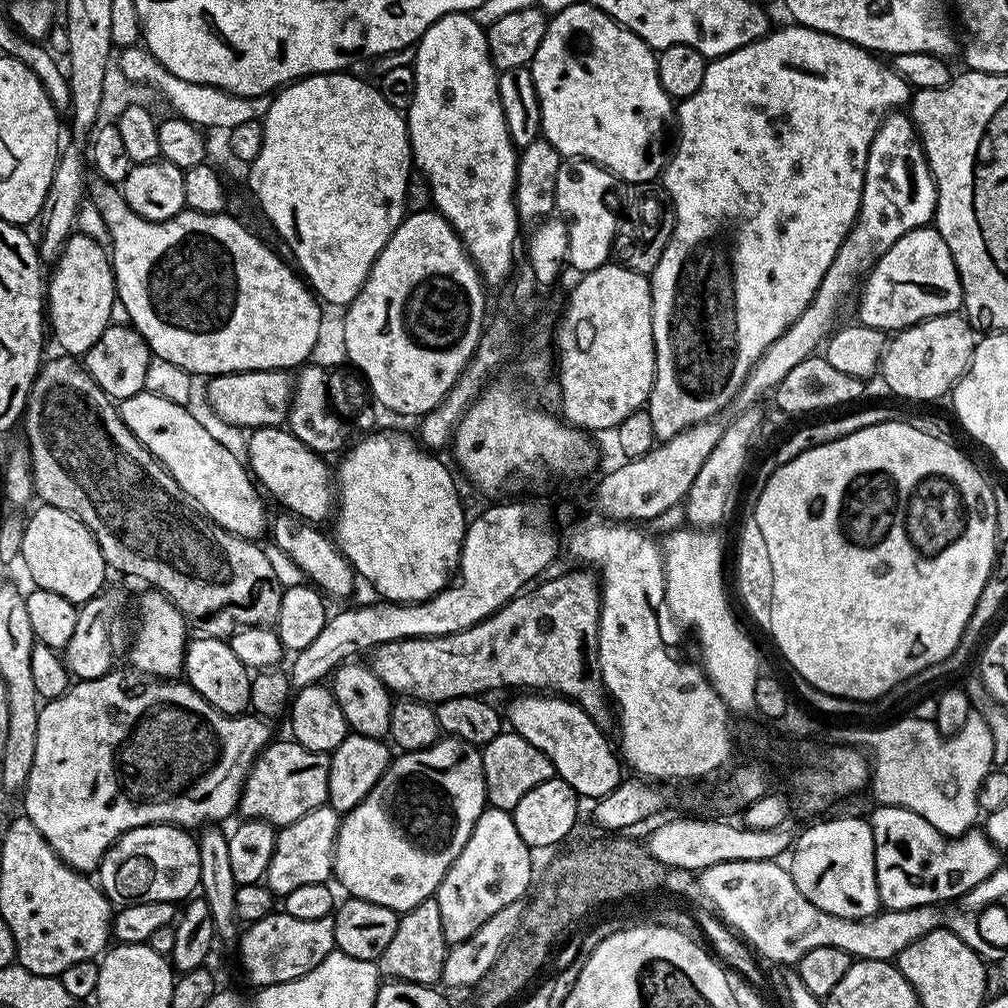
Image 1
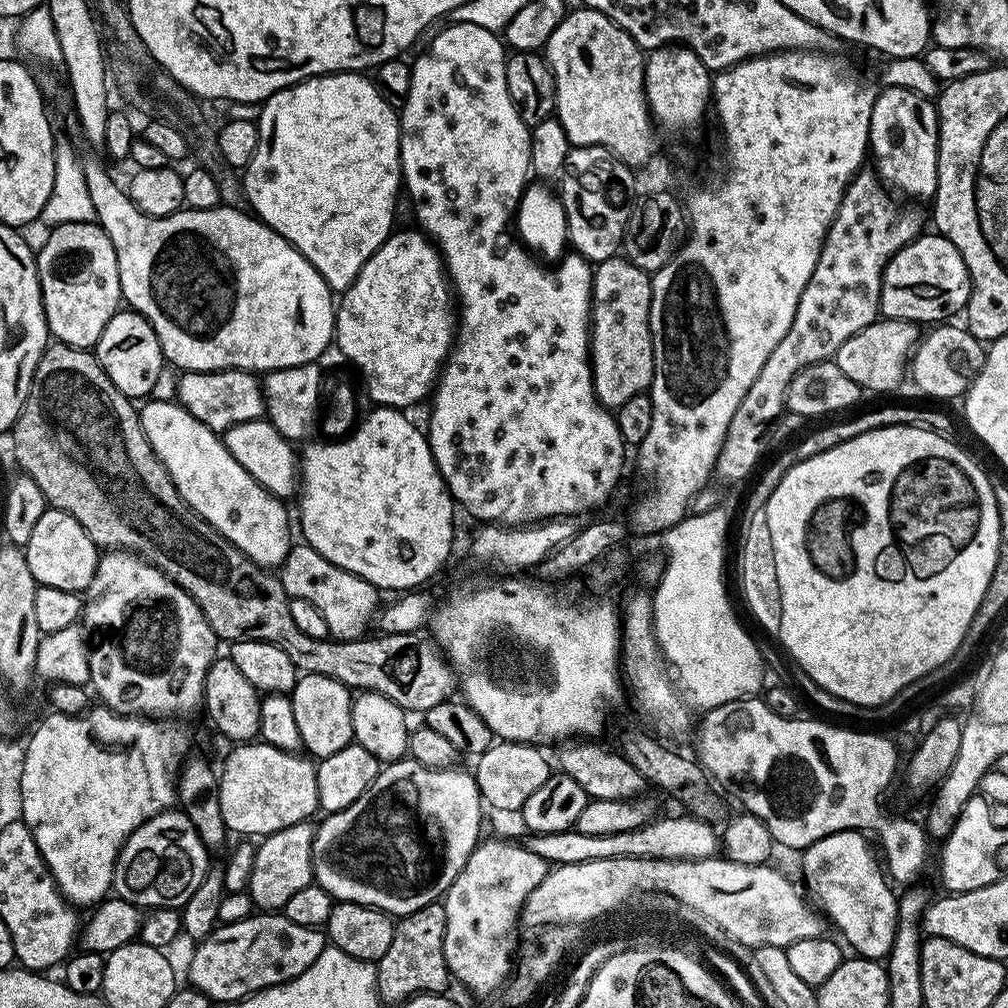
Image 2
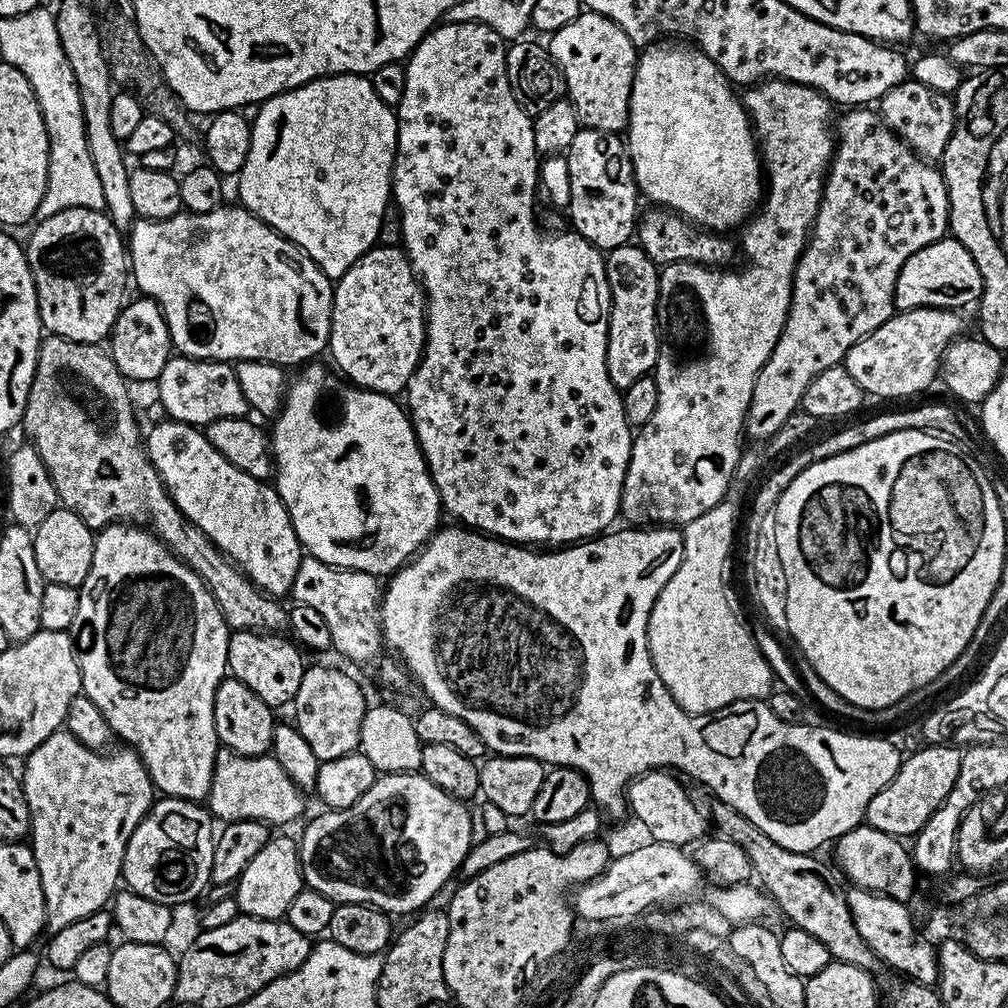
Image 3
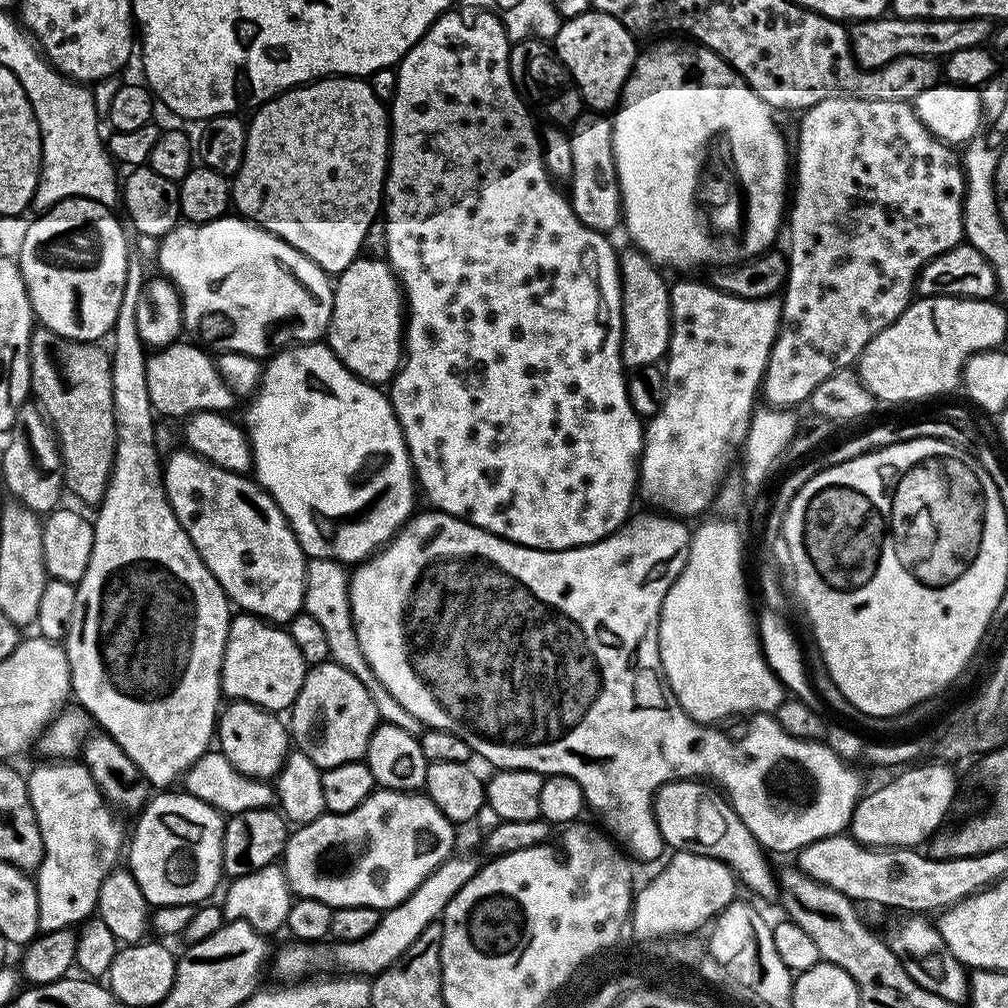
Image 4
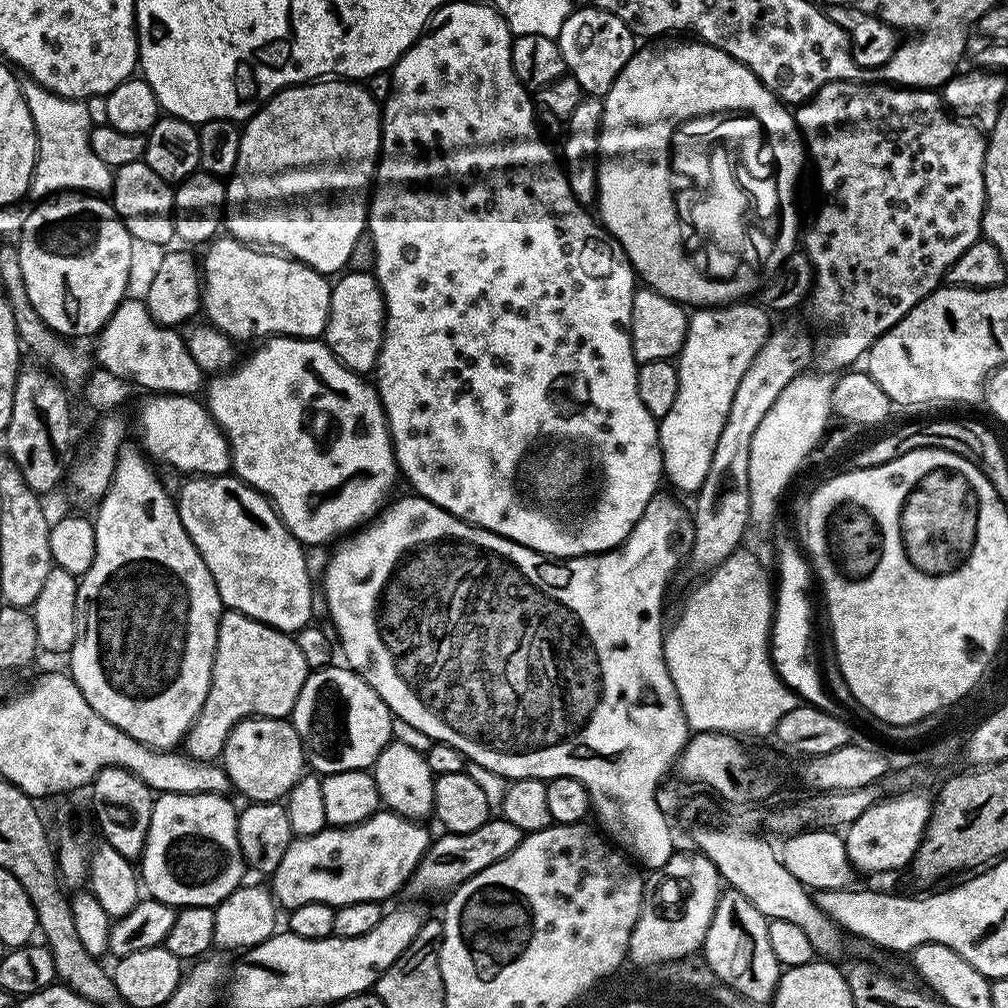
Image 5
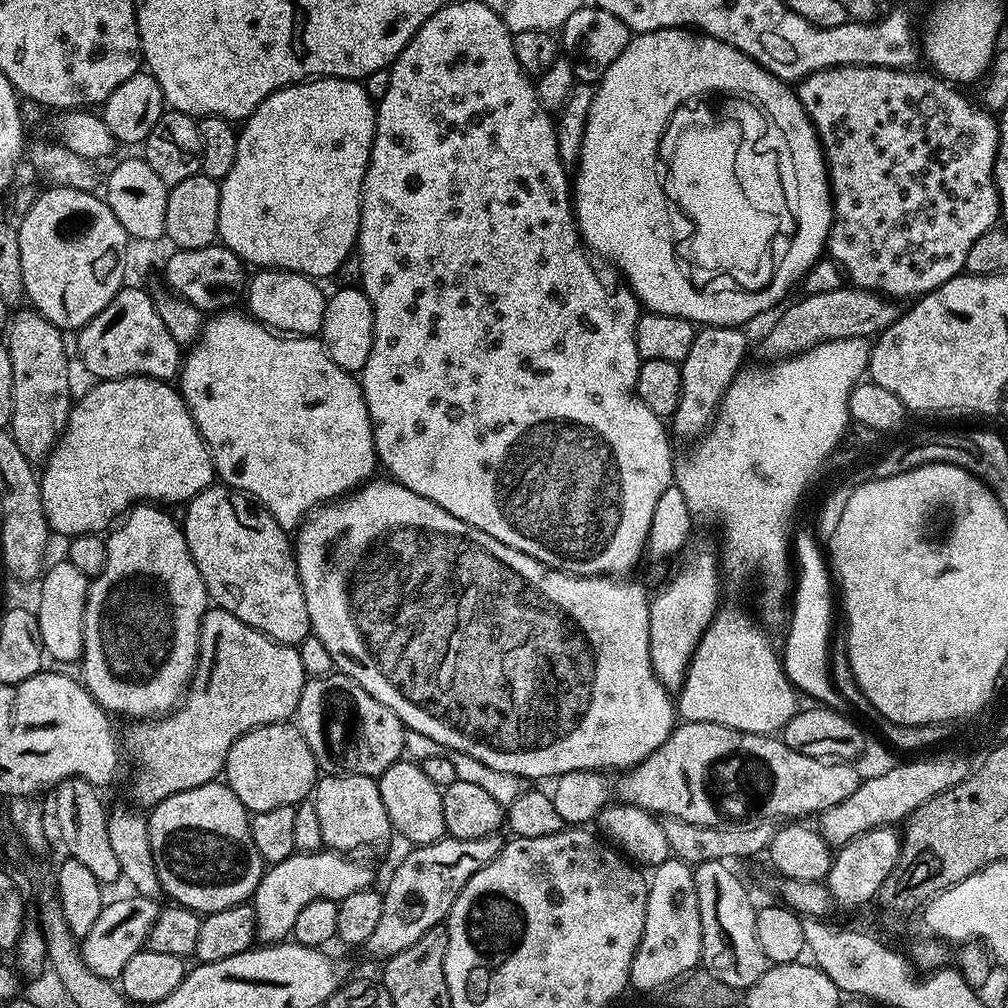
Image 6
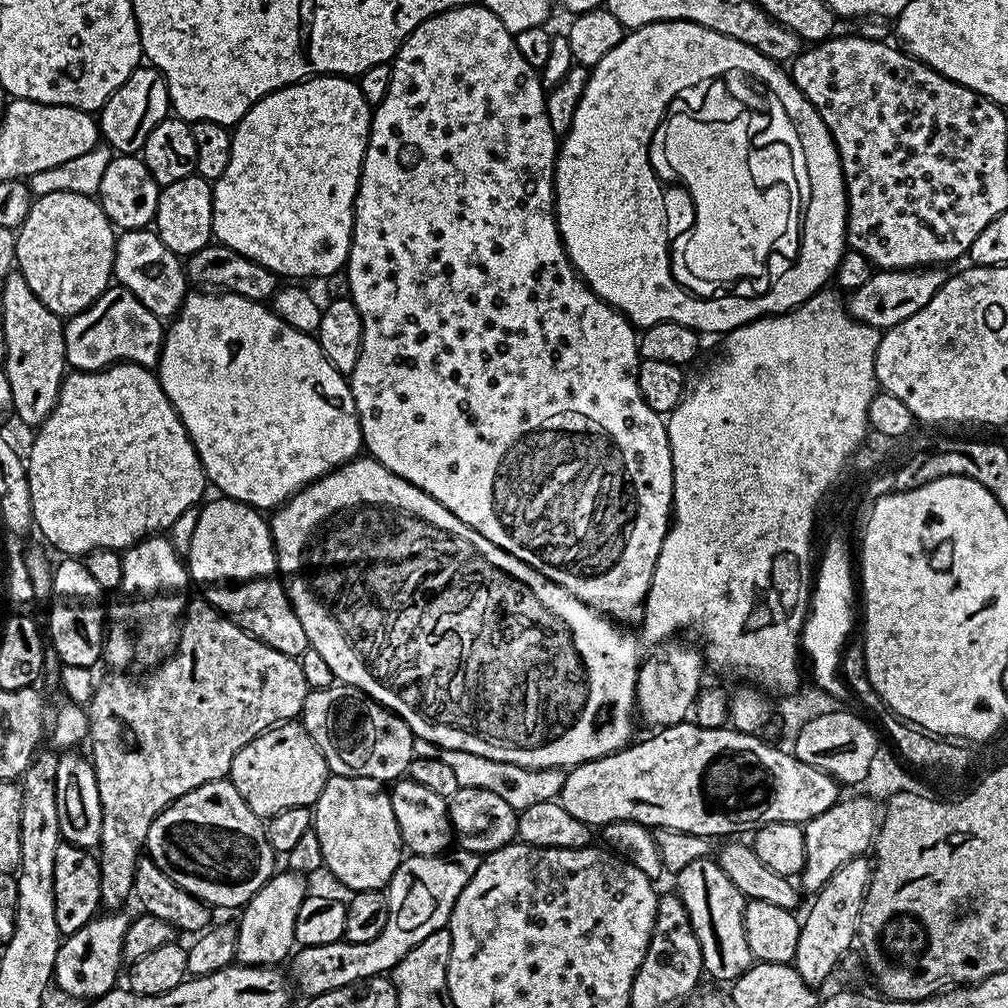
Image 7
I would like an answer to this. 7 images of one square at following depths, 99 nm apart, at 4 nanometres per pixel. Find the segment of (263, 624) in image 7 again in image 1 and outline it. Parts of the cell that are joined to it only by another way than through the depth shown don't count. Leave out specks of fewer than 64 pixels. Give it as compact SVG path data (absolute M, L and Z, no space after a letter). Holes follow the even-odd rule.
M147 390L119 401L118 407L130 434L142 441L150 455L171 474L178 486L182 486L189 501L212 523L244 540L261 539L259 536L268 528L268 512L264 509L265 497L261 489L254 483L241 457L226 450L223 439L217 433L215 436L191 412L191 407Z

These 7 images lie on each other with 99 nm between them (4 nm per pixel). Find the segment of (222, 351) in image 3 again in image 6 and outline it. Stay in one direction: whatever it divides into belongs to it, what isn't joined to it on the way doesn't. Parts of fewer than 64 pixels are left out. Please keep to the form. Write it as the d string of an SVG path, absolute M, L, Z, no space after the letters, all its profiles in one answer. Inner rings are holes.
M260 270L257 273L246 284L246 308L253 320L258 320L281 334L312 336L319 333L324 317L326 292L316 285L319 283L313 277L283 270Z

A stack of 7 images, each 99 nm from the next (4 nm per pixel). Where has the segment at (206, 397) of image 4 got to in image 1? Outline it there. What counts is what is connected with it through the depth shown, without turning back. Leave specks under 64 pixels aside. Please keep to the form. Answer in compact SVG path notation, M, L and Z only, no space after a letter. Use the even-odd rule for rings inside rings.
M291 371L228 372L225 376L211 377L207 384L208 404L221 425L232 423L238 428L253 430L262 427L279 428L287 421L294 387Z

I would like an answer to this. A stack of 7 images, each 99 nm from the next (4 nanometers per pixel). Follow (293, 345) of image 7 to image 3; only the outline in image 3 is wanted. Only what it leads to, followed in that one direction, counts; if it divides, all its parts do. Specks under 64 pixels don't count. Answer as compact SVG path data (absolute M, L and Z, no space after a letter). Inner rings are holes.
M309 362L299 369L300 377L292 380L287 385L283 407L278 415L271 421L270 451L274 457L274 487L280 495L280 501L288 507L288 517L296 531L296 537L300 540L300 547L309 556L328 563L330 567L348 568L350 571L369 572L377 578L391 577L392 573L403 568L432 536L433 532L441 527L442 505L440 495L432 481L432 475L428 472L428 463L420 452L420 444L416 440L415 427L405 409L395 404L391 395L383 392L370 392L366 388L349 387L349 392L340 400L340 420L333 424L323 424L320 421L320 395L328 384L328 372L320 365L320 362Z

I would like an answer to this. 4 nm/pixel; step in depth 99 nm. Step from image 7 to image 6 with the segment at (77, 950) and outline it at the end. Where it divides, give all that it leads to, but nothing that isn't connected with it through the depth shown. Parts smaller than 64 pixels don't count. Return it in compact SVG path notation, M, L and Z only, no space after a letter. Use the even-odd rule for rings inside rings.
M135 894L127 895L121 900L109 899L98 914L90 934L79 941L86 966L90 966L94 974L113 982L119 981L122 970L126 970L126 962L130 962L130 958L134 958L134 954L138 954L147 945L148 935L161 909L156 900Z

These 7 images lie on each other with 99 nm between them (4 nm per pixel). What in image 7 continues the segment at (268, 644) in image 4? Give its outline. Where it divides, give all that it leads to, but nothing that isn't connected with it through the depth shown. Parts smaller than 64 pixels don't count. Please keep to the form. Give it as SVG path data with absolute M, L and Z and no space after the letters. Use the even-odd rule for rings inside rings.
M203 598L193 599L187 605L182 617L180 634L176 647L171 656L163 664L151 669L143 678L133 678L128 674L112 674L109 680L104 680L95 685L92 699L86 705L88 714L88 734L92 752L90 759L94 766L94 774L98 778L98 798L102 798L102 834L98 845L98 859L100 861L100 899L103 907L108 910L116 910L127 896L133 895L134 874L136 863L142 858L148 842L148 831L158 814L163 812L169 804L182 798L190 790L194 790L203 784L209 784L215 780L222 780L227 777L230 766L234 762L234 754L246 746L255 736L260 736L268 728L275 728L278 724L292 722L304 711L304 703L309 694L306 674L302 674L302 666L295 656L287 656L270 646L266 646L258 638L245 632L233 620L216 611L207 600Z

